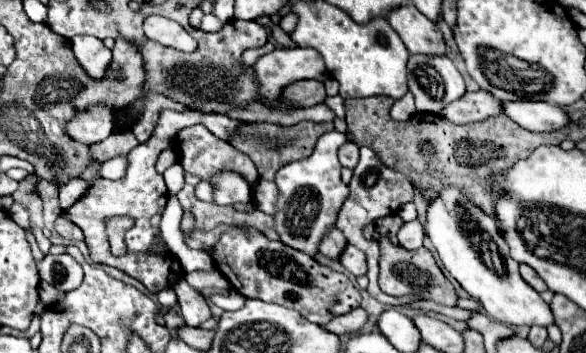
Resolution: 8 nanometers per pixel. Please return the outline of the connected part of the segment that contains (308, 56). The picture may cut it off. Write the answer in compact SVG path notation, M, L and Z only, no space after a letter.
M274 48L272 52L260 56L254 66L254 78L258 82L258 94L262 102L272 110L294 110L296 106L288 106L288 102L282 96L282 90L290 86L296 80L326 80L326 66L322 62L322 56L316 50L310 48Z

